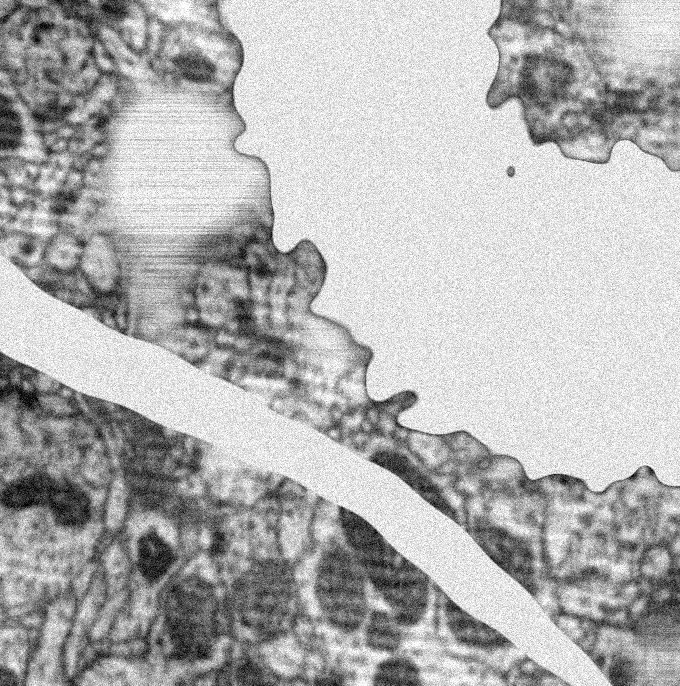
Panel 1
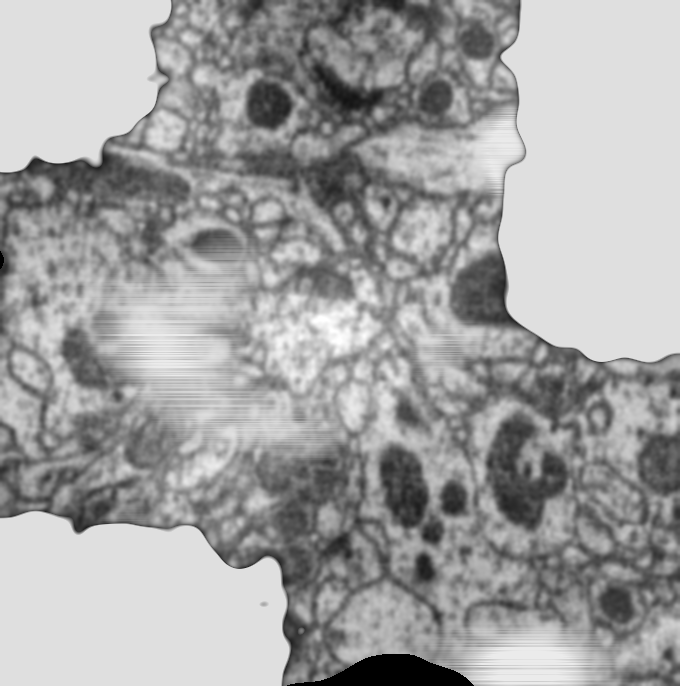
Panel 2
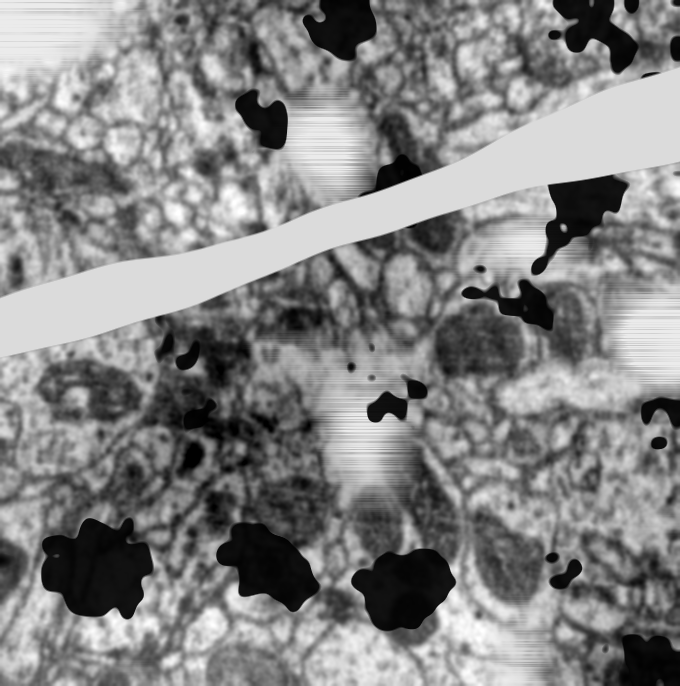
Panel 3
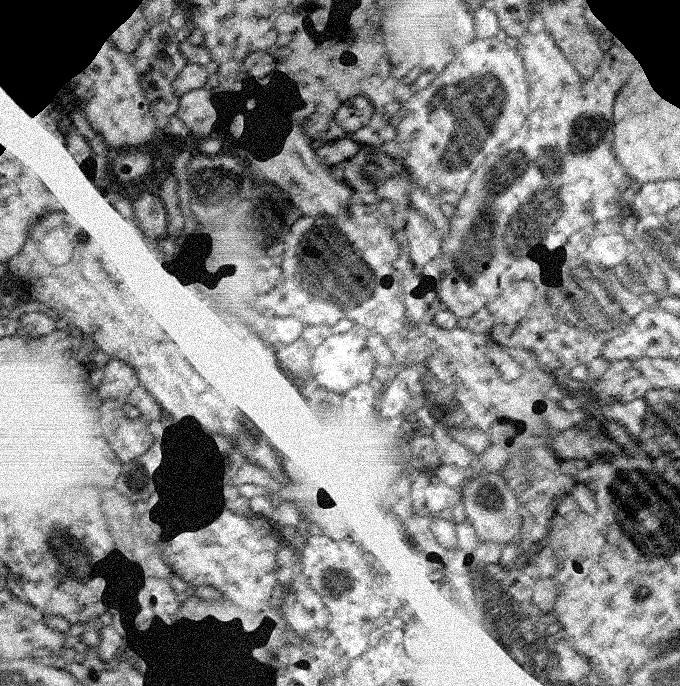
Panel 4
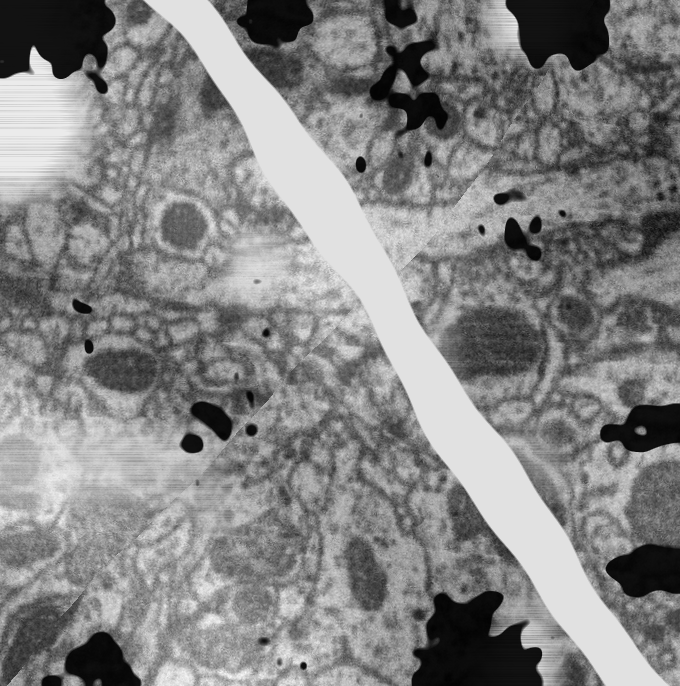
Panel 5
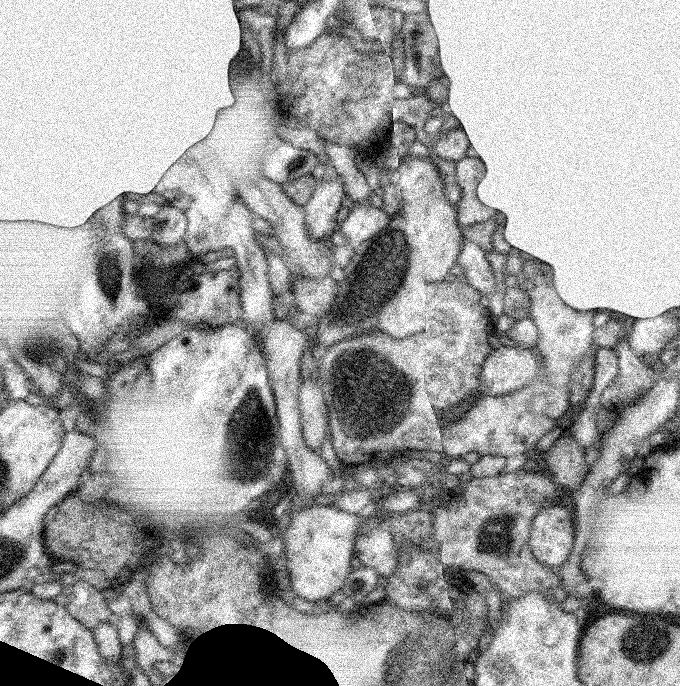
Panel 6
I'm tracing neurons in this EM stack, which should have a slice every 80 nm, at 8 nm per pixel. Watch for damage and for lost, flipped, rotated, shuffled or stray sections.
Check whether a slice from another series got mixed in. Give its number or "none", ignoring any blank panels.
6

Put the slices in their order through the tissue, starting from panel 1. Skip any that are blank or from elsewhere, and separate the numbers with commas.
1, 3, 4, 2, 5

